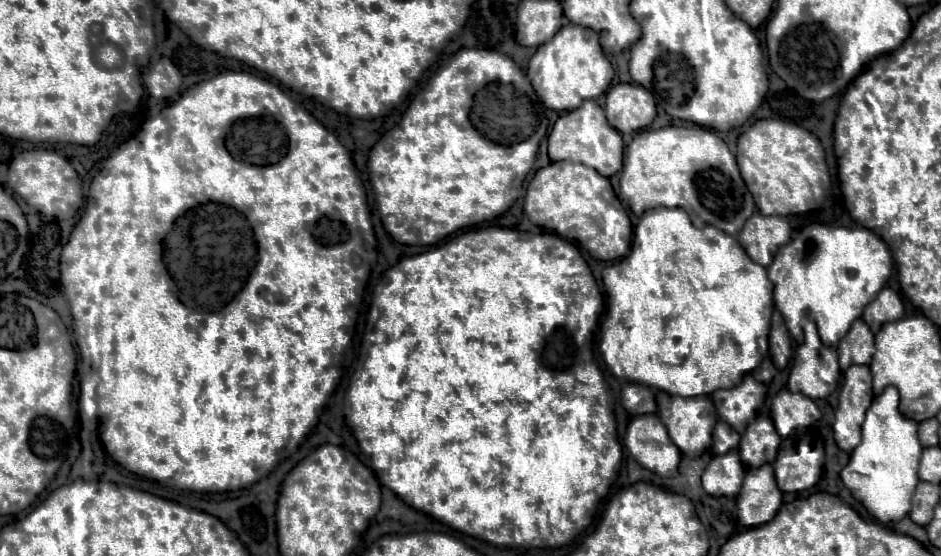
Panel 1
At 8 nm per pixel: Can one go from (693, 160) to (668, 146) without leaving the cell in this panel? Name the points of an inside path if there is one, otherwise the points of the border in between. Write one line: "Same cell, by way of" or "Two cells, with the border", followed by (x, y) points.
Same cell, by way of (676, 138)

